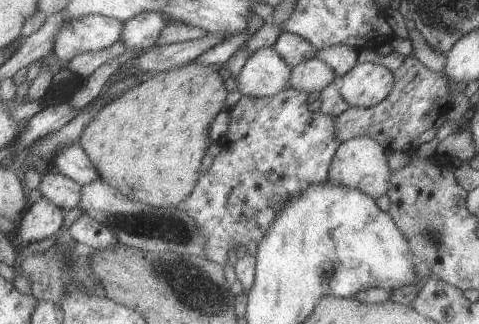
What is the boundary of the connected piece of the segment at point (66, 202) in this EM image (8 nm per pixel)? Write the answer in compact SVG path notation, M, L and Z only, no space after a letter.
M50 172L43 177L40 190L43 196L55 201L61 209L69 211L75 207L81 208L83 184L61 172Z

